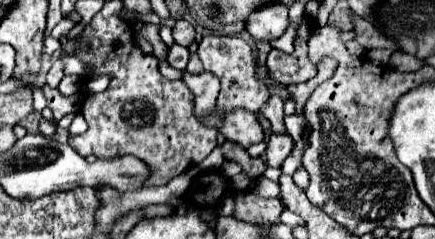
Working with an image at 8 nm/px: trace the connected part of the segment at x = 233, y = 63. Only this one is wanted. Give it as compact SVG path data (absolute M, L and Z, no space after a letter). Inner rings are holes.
M204 36L198 46L198 56L206 72L212 72L220 78L222 90L218 96L218 112L230 112L234 108L246 108L258 112L260 106L270 98L268 86L264 86L254 72L254 58L250 46L238 36Z

